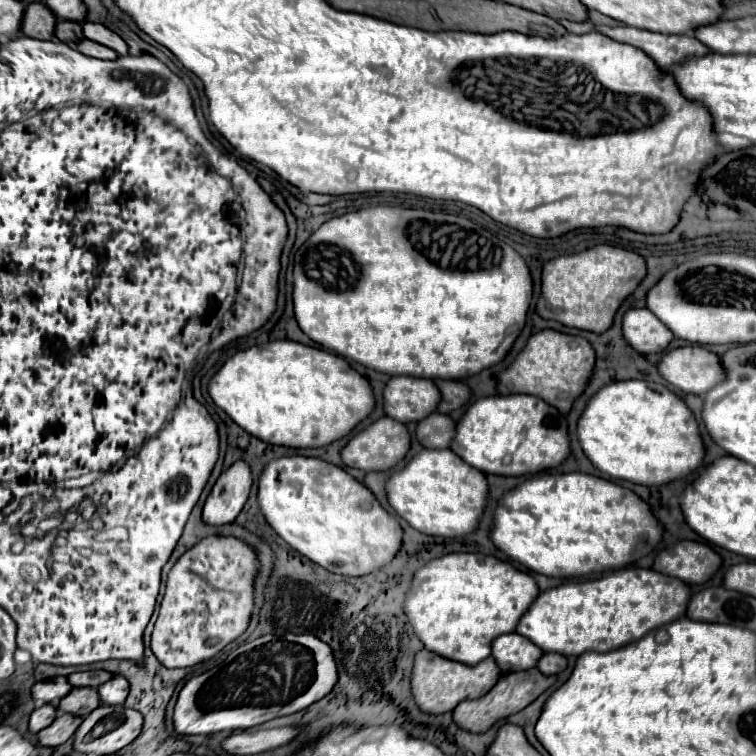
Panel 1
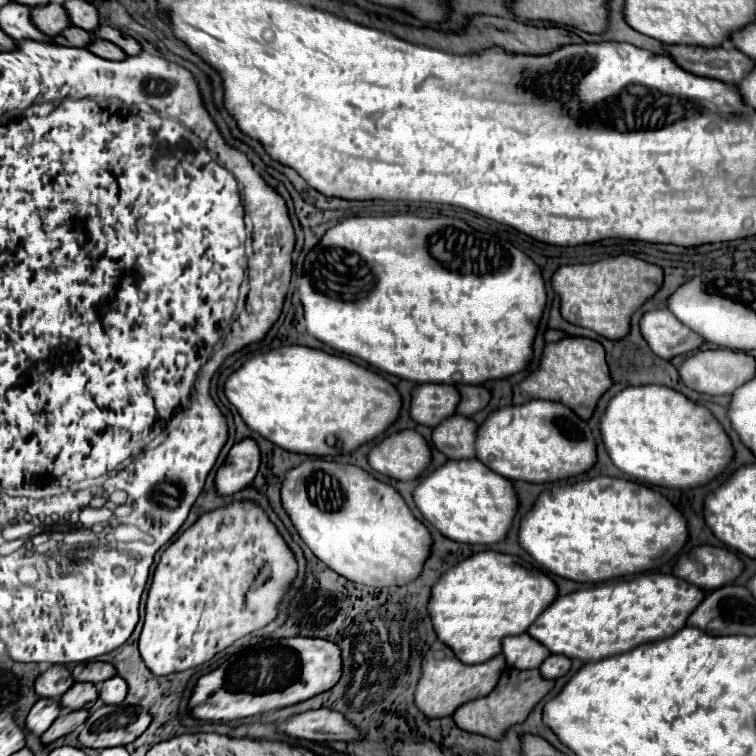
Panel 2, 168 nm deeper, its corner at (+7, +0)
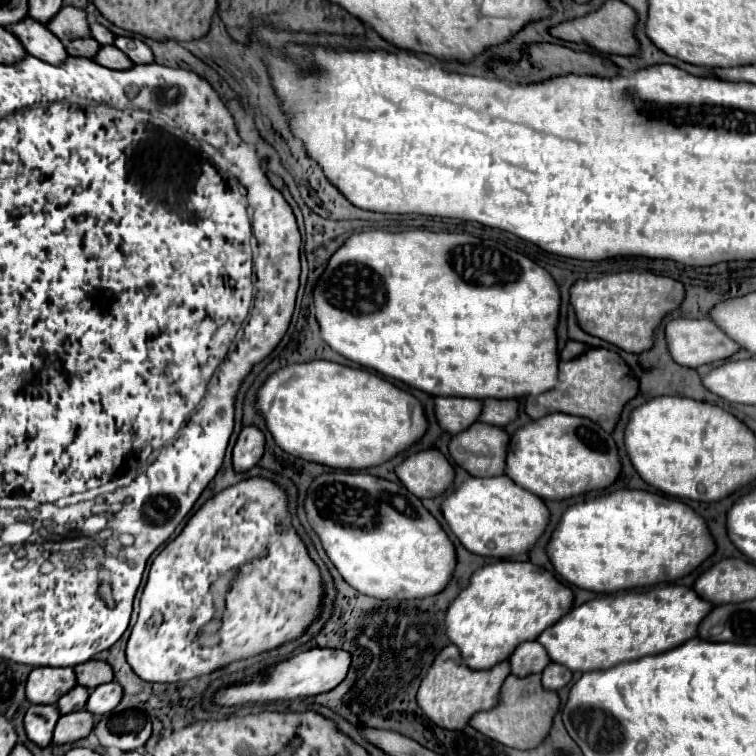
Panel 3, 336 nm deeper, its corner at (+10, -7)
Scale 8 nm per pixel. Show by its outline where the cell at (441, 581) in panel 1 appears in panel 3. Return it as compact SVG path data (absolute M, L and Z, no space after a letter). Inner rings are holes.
M501 560L495 564L485 564L477 572L473 572L469 586L459 592L459 596L451 602L445 614L445 628L447 638L455 644L463 656L463 662L469 664L473 670L493 668L501 660L507 660L513 648L521 642L535 640L545 626L555 624L565 612L569 612L573 604L573 592L569 586L559 582L551 572L539 568L531 562L515 562L515 560Z

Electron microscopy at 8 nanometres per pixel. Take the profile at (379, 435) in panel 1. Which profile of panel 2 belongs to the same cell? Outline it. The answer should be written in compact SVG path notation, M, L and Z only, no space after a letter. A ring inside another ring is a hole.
M400 431L388 435L368 455L374 471L398 481L418 479L432 463L432 449L416 431Z

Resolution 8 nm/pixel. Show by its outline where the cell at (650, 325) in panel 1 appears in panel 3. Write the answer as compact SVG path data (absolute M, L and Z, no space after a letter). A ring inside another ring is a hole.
M675 318L665 326L665 344L671 358L689 368L719 362L737 352L737 344L717 332L709 320Z

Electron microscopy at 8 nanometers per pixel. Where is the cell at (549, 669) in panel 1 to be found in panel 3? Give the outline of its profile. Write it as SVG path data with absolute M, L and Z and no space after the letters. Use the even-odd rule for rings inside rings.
M551 662L543 672L543 686L549 690L561 690L569 680L571 680L571 670L557 662Z

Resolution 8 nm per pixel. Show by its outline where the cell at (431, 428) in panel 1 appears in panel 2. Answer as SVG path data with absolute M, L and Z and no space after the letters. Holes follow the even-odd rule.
M452 415L434 429L432 441L448 459L474 459L478 423L464 415Z

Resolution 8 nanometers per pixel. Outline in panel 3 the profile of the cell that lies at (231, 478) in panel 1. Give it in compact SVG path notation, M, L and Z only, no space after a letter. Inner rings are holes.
M253 426L243 428L233 448L233 470L241 474L257 466L263 456L263 446L265 446L265 436L261 430Z

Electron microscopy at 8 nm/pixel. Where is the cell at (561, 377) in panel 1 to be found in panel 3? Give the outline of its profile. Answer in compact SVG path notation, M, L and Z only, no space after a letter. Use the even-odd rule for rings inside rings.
M589 348L585 354L569 360L569 362L559 362L559 384L555 384L553 390L547 390L537 396L529 394L525 398L525 414L529 418L541 418L541 416L547 416L549 412L565 412L565 414L589 418L595 424L599 424L603 430L611 432L621 414L621 408L635 394L637 394L637 380L631 376L631 370L627 368L627 364L623 362L621 356L617 352L611 352L605 348Z

